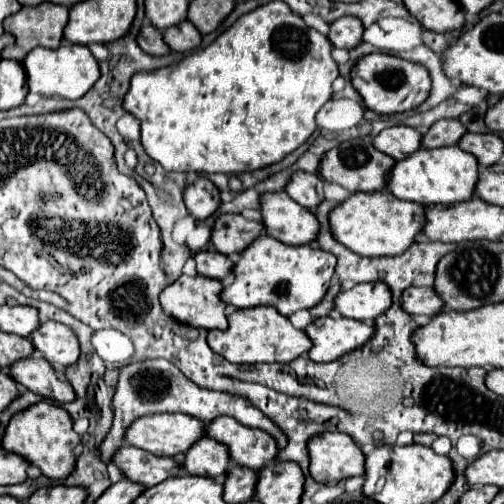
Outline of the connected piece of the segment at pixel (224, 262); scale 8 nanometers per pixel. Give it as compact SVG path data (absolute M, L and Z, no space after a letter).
M200 250L194 254L194 262L196 262L196 272L208 278L216 278L216 280L224 280L228 278L228 272L232 272L232 262L222 256L220 252L214 250Z

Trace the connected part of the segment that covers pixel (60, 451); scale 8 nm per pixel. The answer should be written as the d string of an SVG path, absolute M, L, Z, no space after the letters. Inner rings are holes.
M38 402L24 412L18 412L4 434L4 448L24 456L30 464L38 466L44 476L52 480L68 478L76 468L74 448L80 444L80 436L72 428L70 414L52 402Z

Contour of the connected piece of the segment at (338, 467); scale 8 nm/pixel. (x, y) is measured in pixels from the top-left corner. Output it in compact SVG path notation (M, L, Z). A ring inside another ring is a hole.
M326 432L308 442L310 474L320 484L334 484L364 474L364 452L342 432Z

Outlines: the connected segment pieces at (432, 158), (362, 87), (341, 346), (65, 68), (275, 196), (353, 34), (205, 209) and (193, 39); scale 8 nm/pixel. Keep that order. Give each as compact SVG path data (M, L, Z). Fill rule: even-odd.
M444 146L436 150L418 148L404 160L398 160L390 178L386 178L386 188L400 200L418 202L422 206L432 204L456 204L472 198L478 180L478 164L472 154L462 152L458 146Z
M372 52L362 56L354 64L350 78L354 90L362 96L366 108L376 114L396 114L396 112L412 110L414 106L422 104L428 98L432 86L426 68L420 68L420 64L412 64L408 60L384 52Z
M324 316L312 320L312 324L304 328L304 332L314 344L308 356L314 362L330 362L368 342L374 334L374 326L370 322L352 318Z
M62 44L56 50L38 46L32 52L28 52L28 56L22 60L22 66L28 80L28 90L42 96L60 96L68 100L78 100L100 78L98 60L92 56L88 46L80 44Z
M266 192L260 196L262 224L268 236L284 244L310 244L316 240L318 220L312 212L288 198L286 192Z
M344 16L344 18L338 18L336 22L330 24L328 40L336 48L350 50L362 42L362 32L364 32L364 26L360 24L360 20L356 20L354 16Z
M198 176L192 184L184 186L184 204L196 220L204 220L214 214L220 206L220 192L218 188L204 176Z
M188 20L164 30L164 42L174 52L190 52L200 46L200 40L202 40L200 32L196 32L194 24Z

